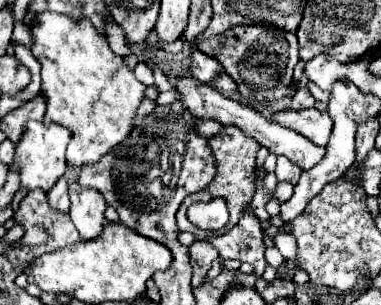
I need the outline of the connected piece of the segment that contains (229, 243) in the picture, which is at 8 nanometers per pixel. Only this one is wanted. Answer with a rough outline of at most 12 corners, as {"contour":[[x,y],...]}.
{"contour":[[243,221],[211,237],[223,259],[251,263],[261,277],[267,267],[263,231]]}

